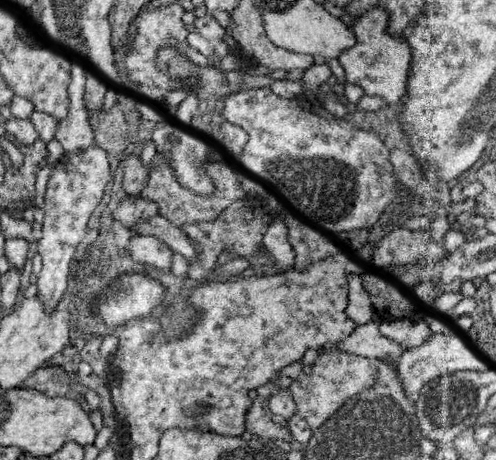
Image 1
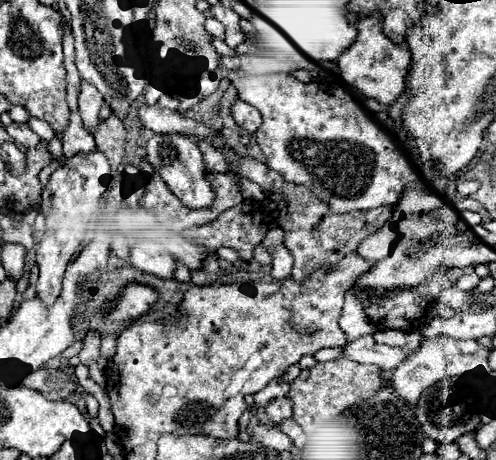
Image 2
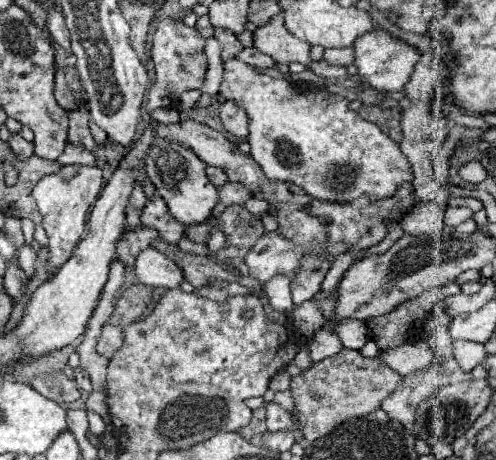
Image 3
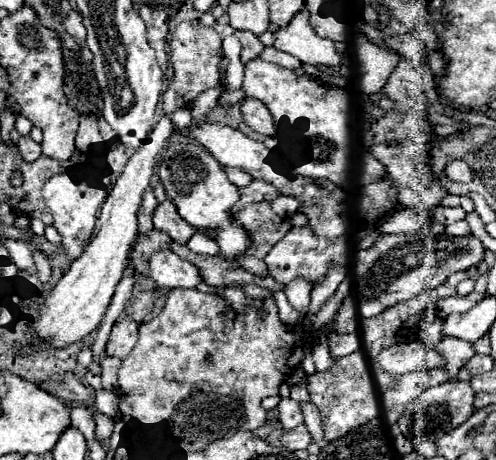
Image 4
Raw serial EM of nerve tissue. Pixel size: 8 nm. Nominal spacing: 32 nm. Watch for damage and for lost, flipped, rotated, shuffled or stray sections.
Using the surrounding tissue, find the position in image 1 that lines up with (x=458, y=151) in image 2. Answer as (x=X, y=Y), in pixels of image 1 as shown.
(x=462, y=150)

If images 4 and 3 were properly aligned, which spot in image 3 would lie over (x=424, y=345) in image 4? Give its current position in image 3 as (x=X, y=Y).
(x=434, y=344)

